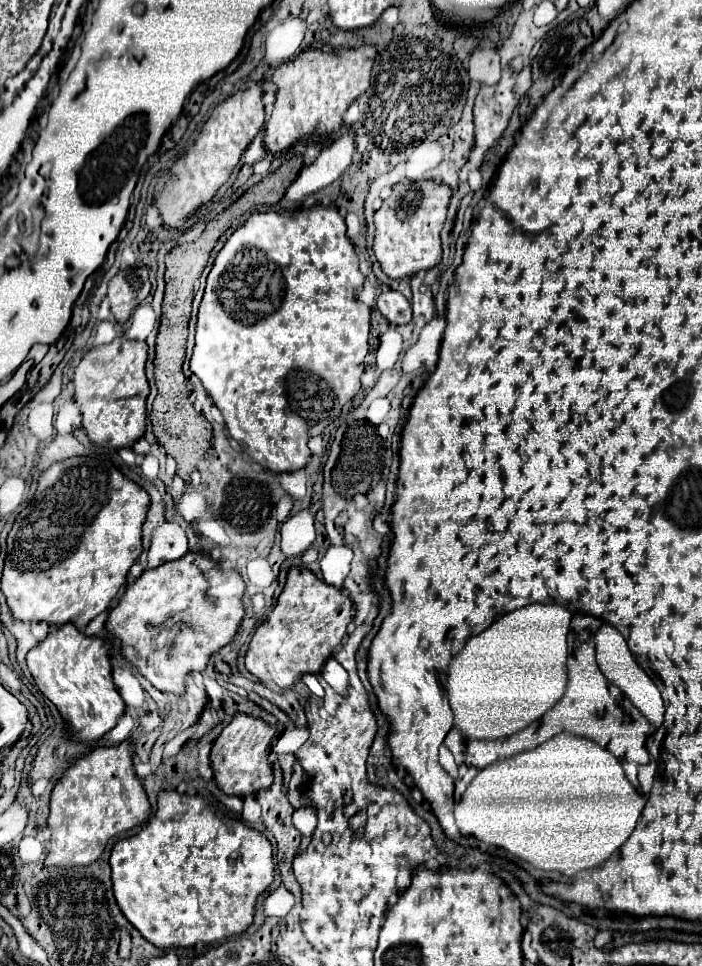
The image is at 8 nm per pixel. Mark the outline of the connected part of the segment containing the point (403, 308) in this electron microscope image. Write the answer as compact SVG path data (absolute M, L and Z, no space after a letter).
M385 290L379 298L377 298L377 308L379 312L391 322L391 324L407 324L413 318L411 312L411 304L407 302L407 298L397 292L397 290Z

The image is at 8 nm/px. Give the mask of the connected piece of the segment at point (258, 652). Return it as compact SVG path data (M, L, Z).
M293 566L287 574L287 582L277 600L277 606L263 620L263 624L251 638L249 650L245 654L245 666L253 676L261 678L263 684L275 684L277 688L291 688L299 680L299 676L317 674L323 668L325 660L333 654L333 650L341 644L343 636L347 634L347 626L351 624L351 620L353 620L353 602L349 600L349 596L341 592L341 588L321 582L321 578L317 578L305 566Z

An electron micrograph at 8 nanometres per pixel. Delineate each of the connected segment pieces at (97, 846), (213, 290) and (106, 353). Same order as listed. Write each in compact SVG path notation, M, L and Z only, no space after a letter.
M129 740L117 746L95 748L91 754L69 766L51 792L51 848L45 868L73 868L93 864L101 858L107 842L113 836L147 822L149 814L151 804L143 784L135 776Z
M313 206L309 210L293 210L293 212L265 212L253 214L243 226L239 226L229 240L225 242L223 250L219 252L213 270L207 278L205 296L197 316L197 336L195 348L191 358L191 372L203 382L205 390L213 398L215 406L221 410L225 418L225 426L231 438L239 444L239 448L249 454L265 470L275 474L303 470L311 450L307 448L307 438L313 434L321 434L325 426L341 414L341 408L361 390L361 374L365 370L365 356L369 354L369 316L371 308L367 308L359 296L363 292L365 276L359 272L359 256L353 252L353 244L345 234L345 220L343 216L331 206Z
M117 336L113 342L93 346L75 368L75 404L83 414L83 428L89 440L103 448L131 448L145 434L145 400L149 382L145 378L147 344Z

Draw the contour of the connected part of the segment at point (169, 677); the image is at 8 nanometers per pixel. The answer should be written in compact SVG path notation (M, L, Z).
M189 552L181 560L145 570L121 596L119 604L109 612L105 628L111 636L121 640L123 658L133 664L157 690L183 694L185 676L193 670L205 670L209 658L229 644L237 634L245 614L241 604L243 592L245 584L237 570L221 570L221 566L215 564L207 554Z

